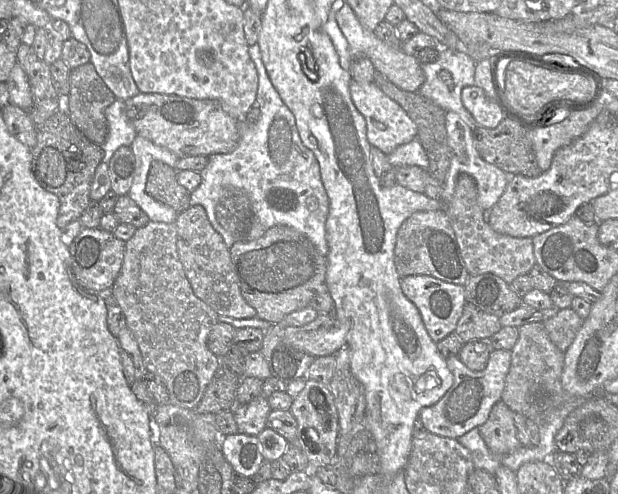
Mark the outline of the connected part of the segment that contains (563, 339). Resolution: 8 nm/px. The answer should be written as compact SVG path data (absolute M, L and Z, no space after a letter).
M572 308L558 310L557 314L544 322L551 341L566 352L582 327L582 319Z

